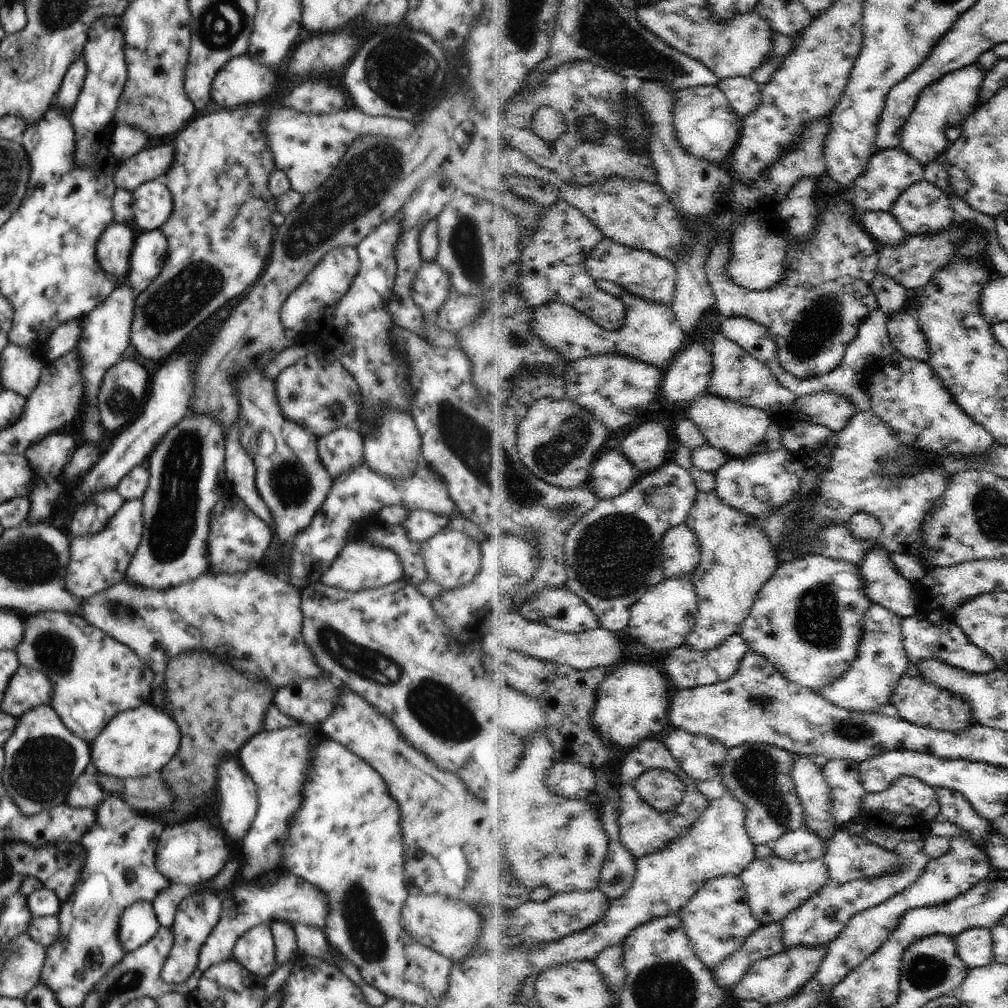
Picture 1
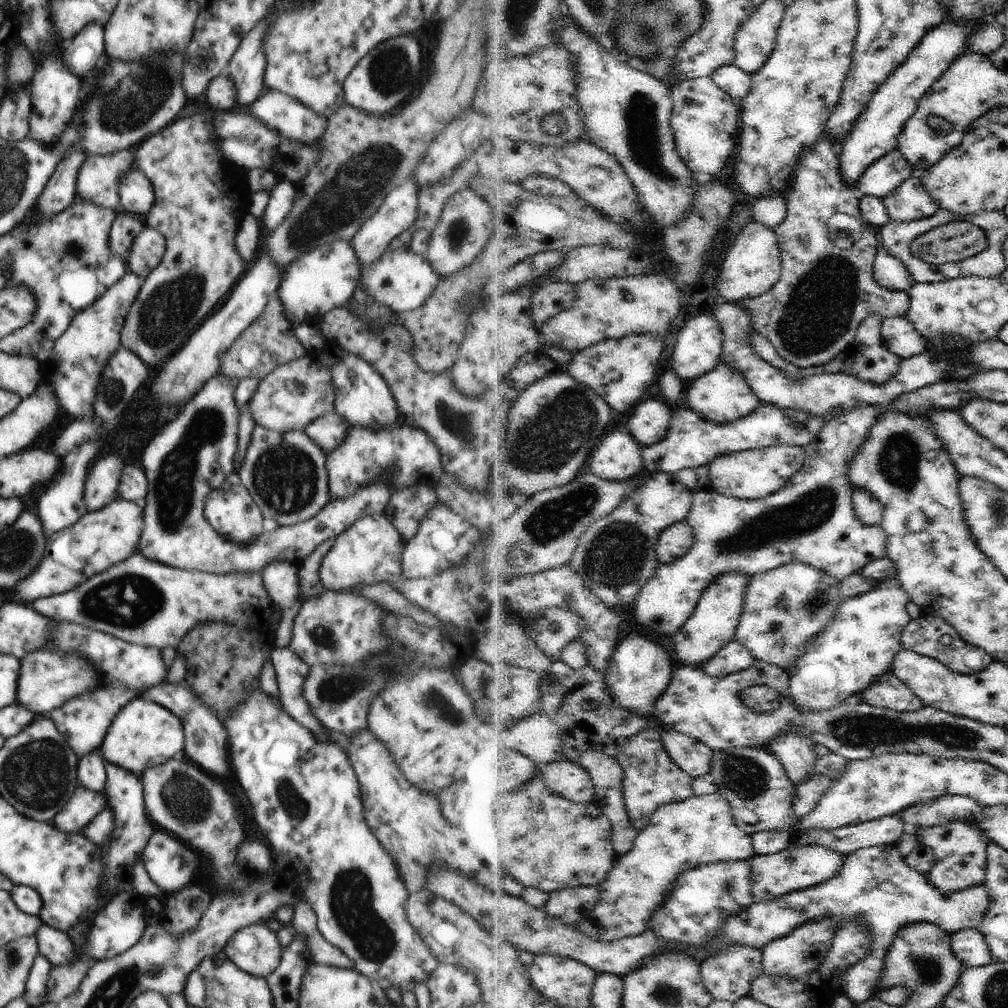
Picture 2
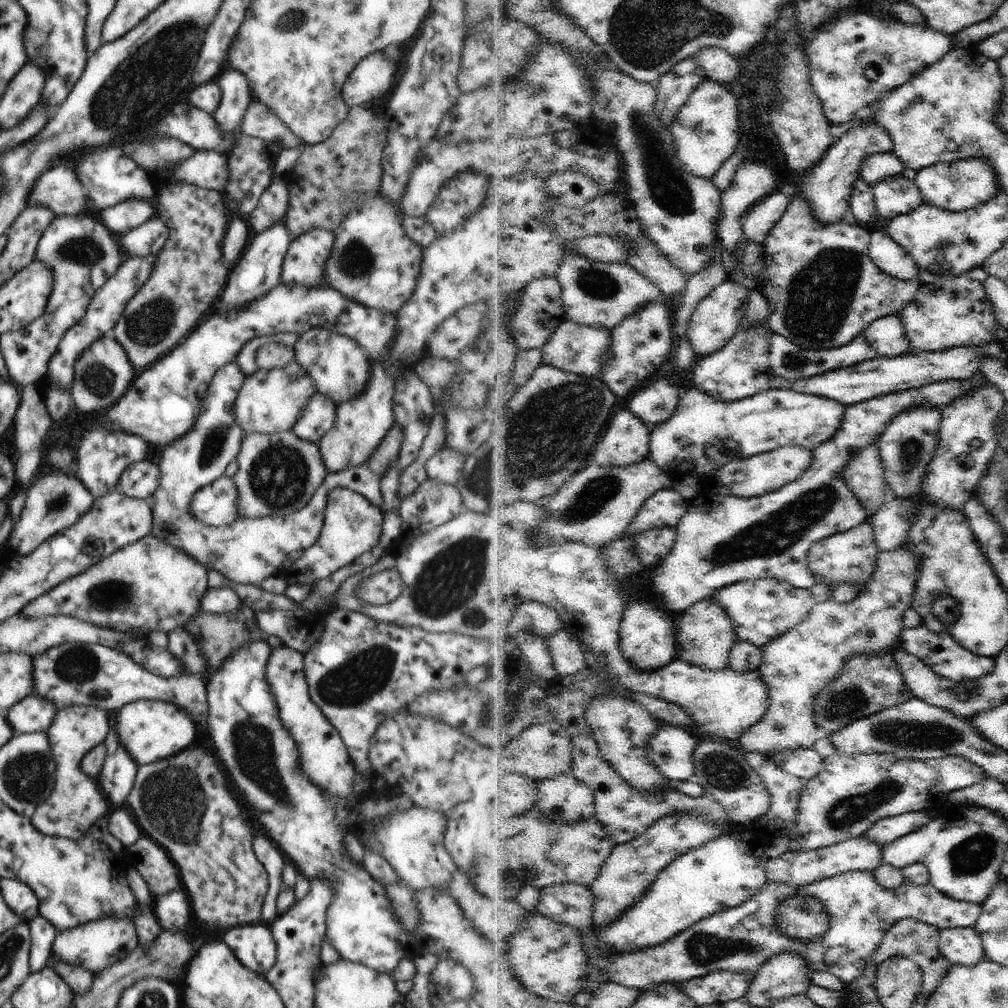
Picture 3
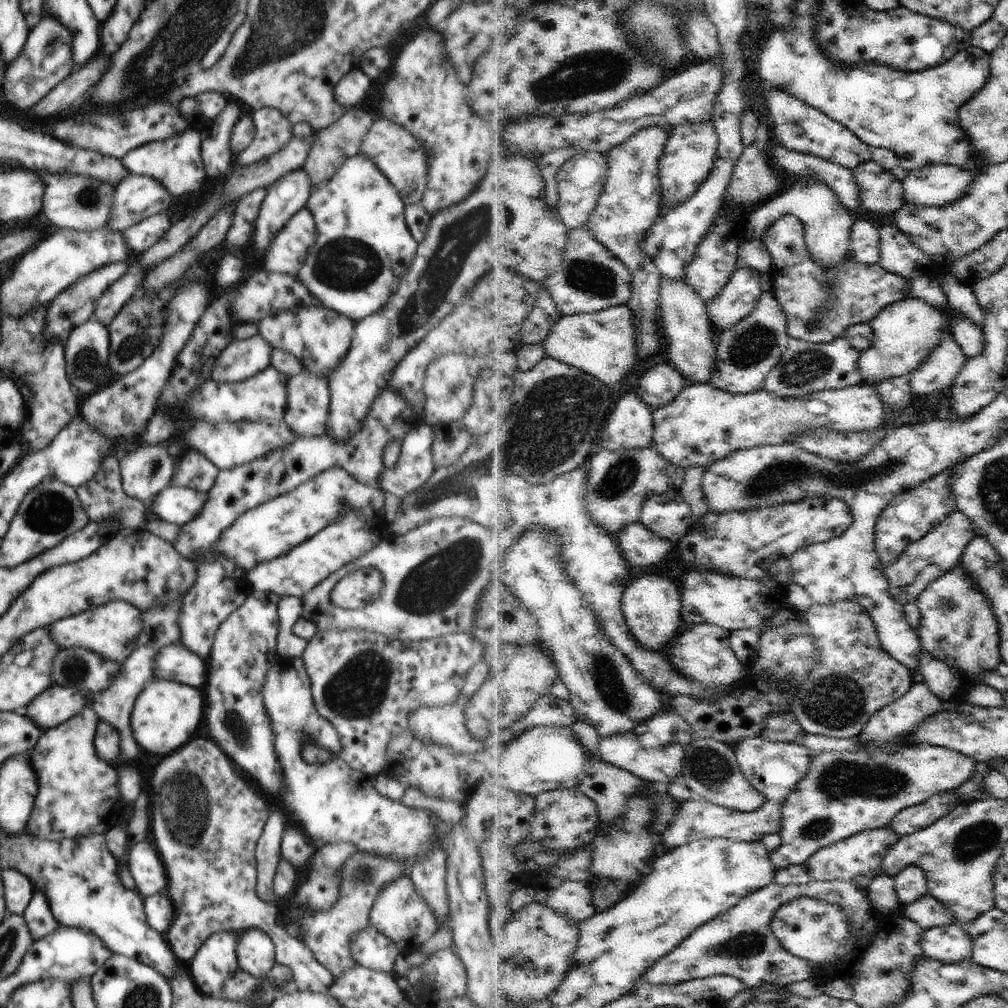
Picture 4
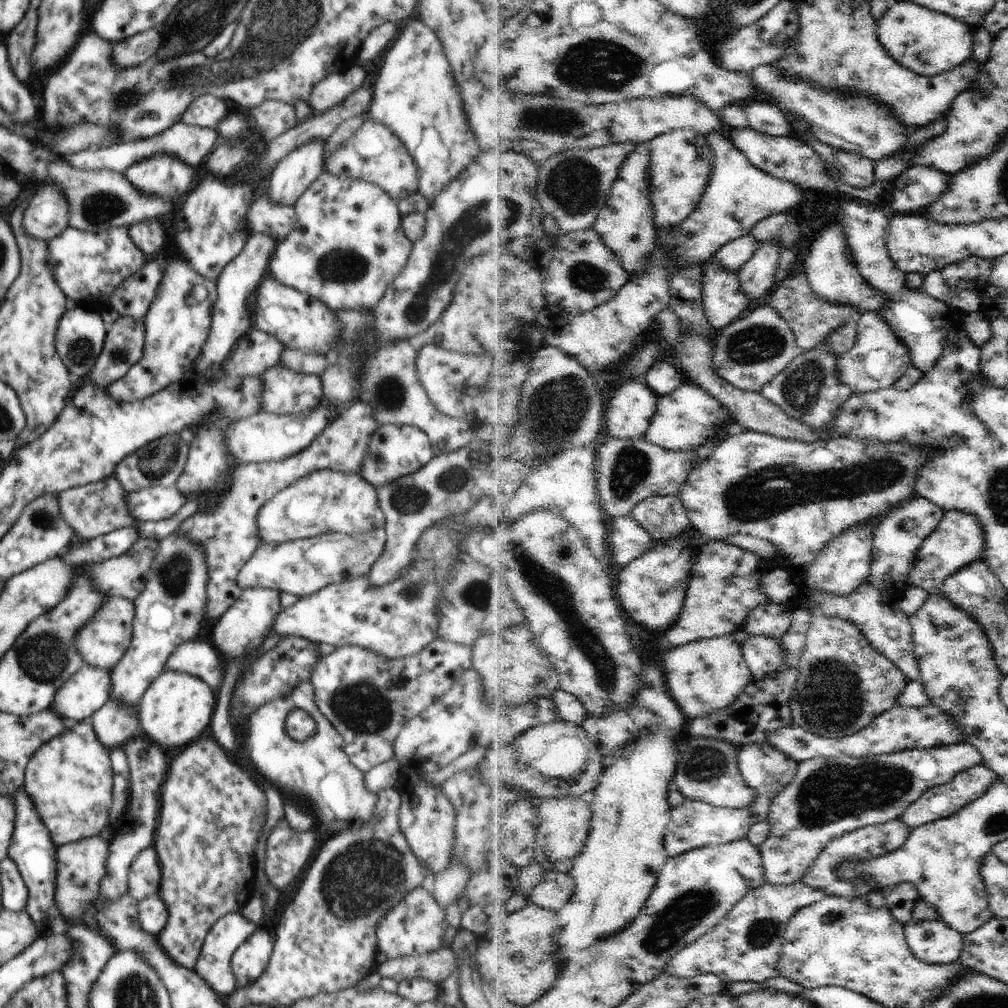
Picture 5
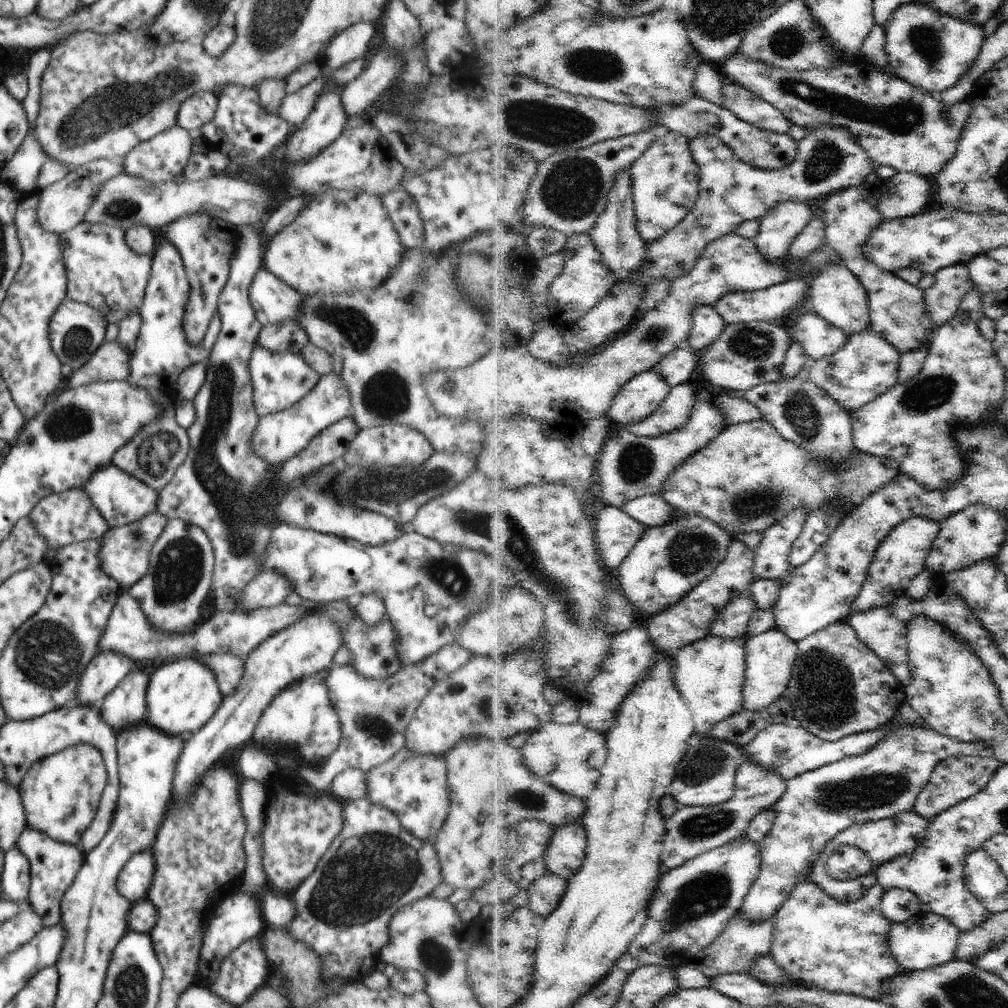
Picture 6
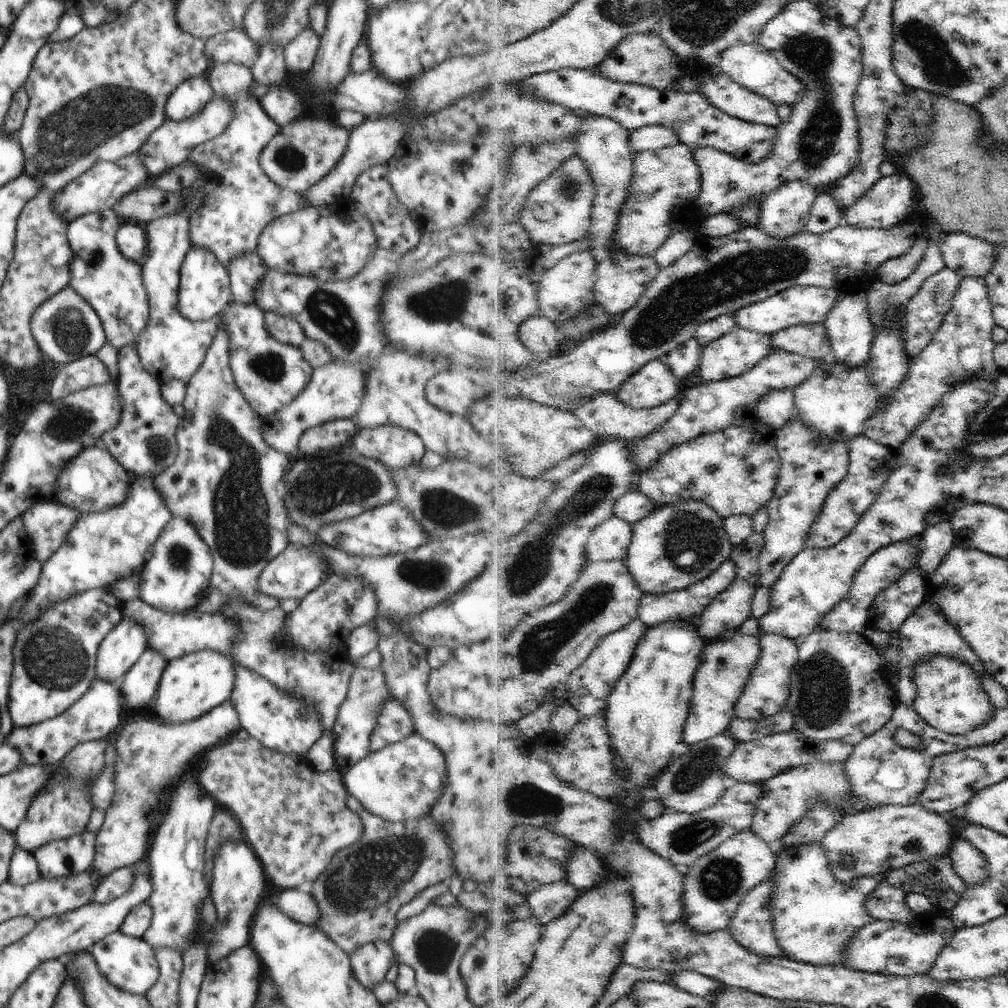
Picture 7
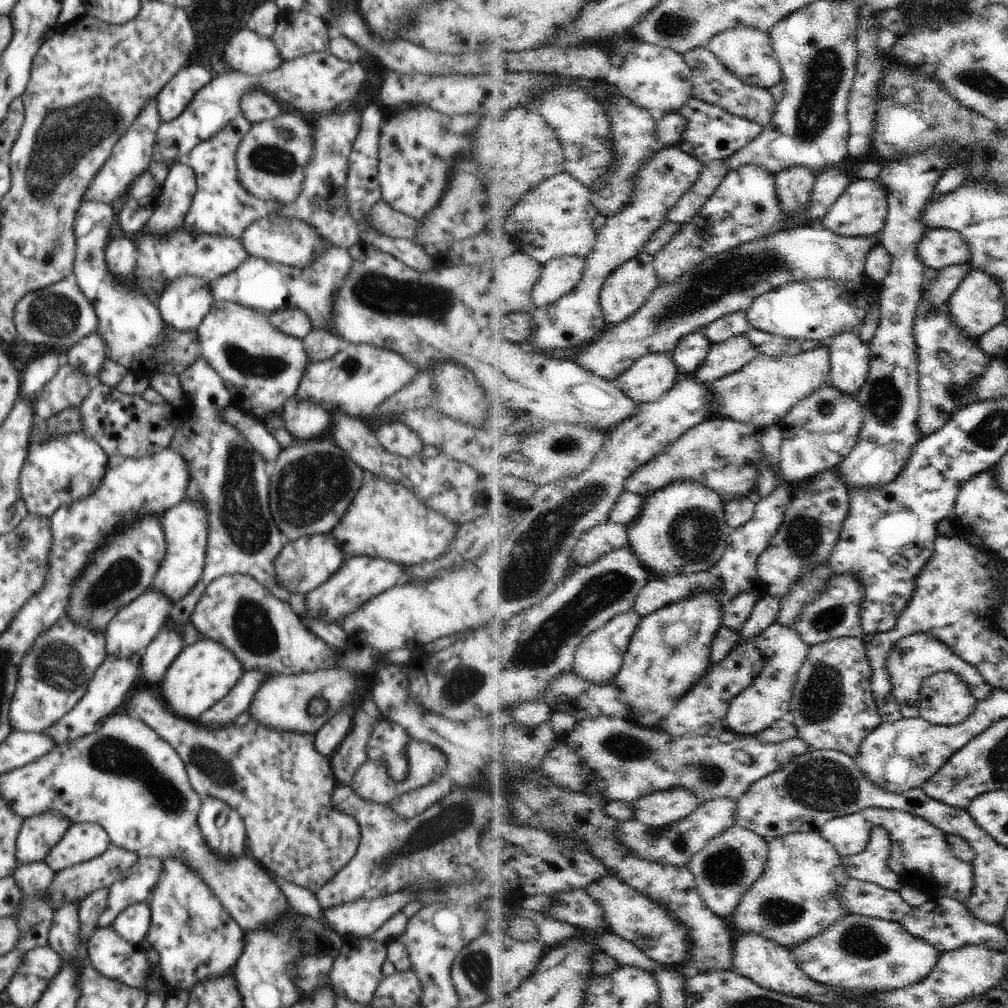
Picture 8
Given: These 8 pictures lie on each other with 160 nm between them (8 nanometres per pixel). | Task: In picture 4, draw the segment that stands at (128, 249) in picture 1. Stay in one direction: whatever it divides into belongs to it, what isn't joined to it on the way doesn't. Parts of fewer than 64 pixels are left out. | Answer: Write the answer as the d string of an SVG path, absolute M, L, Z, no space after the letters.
M130 173L125 179L122 179L122 182L120 182L113 192L111 215L106 226L113 231L121 233L126 228L138 224L140 220L148 218L148 216L164 212L168 208L168 204L170 204L170 198L168 198L168 194L164 192L164 188L156 180Z

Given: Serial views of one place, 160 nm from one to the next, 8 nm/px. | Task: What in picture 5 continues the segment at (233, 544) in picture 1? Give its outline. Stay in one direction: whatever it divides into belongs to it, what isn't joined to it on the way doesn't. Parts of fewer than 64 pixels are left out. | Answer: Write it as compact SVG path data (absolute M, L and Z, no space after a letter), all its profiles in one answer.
M153 486L147 489L127 492L127 505L134 518L140 522L144 521L163 521L174 516L187 502L187 498L174 486L161 487Z

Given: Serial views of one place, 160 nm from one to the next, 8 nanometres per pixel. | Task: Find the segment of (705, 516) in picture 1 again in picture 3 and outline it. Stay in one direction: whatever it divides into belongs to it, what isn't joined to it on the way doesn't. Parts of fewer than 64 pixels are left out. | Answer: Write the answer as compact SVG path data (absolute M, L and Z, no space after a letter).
M708 598L679 617L679 659L688 661L690 664L698 665L704 670L726 670L730 668L732 650L736 647L739 634L736 632L734 620L728 614L728 610Z

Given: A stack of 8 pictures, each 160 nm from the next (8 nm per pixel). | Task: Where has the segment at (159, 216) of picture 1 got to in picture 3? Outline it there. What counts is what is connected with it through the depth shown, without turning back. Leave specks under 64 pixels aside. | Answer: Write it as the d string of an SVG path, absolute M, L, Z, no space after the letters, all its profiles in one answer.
M118 146L96 150L84 156L82 160L76 160L76 172L78 172L76 174L78 180L86 186L84 192L88 192L94 206L102 211L104 208L111 208L132 198L138 198L138 200L154 198L154 188L146 172L136 162L132 162L128 156L124 156Z

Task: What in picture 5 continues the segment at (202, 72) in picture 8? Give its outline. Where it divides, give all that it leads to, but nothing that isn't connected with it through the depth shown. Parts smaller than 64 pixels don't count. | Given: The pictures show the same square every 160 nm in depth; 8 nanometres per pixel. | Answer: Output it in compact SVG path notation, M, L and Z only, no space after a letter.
M200 95L190 103L181 121L189 125L214 129L231 108L229 103L214 95Z

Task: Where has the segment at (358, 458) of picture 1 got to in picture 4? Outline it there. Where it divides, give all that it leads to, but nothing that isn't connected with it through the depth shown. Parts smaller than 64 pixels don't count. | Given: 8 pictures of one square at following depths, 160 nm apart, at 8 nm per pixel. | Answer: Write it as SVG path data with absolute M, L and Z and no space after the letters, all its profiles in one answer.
M304 370L289 378L287 391L285 422L293 434L326 435L331 403L326 378Z

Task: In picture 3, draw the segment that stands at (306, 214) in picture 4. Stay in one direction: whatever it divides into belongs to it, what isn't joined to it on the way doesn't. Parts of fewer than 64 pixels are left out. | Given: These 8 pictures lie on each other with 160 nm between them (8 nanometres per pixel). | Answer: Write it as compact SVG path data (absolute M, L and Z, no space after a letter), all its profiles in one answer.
M313 227L294 238L281 267L281 282L308 288L327 287L322 270L330 258L332 246L334 234L324 228Z

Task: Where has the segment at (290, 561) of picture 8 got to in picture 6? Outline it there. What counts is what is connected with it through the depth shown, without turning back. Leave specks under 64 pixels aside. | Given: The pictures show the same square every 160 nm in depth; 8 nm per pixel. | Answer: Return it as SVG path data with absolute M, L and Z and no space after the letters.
M279 572L256 575L237 595L237 608L251 613L261 608L275 607L293 591L292 585Z

